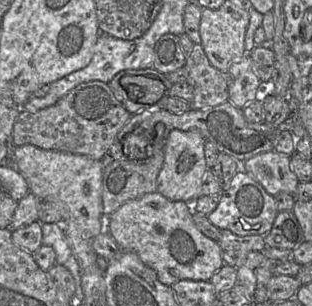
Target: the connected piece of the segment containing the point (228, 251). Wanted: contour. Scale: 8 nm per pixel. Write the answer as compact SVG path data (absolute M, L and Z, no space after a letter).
M220 230L218 244L224 264L238 268L242 266L251 251L261 252L266 243L261 235L238 236L229 230Z

